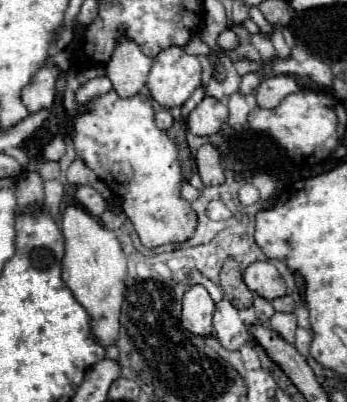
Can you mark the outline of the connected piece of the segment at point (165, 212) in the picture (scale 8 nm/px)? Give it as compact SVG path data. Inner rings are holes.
M113 89L107 95L93 99L89 113L73 119L73 145L77 157L95 171L105 183L119 183L123 195L123 211L131 219L141 243L157 247L165 243L179 243L193 235L197 217L179 195L181 167L177 161L175 141L155 125L155 111L149 97L119 97Z

